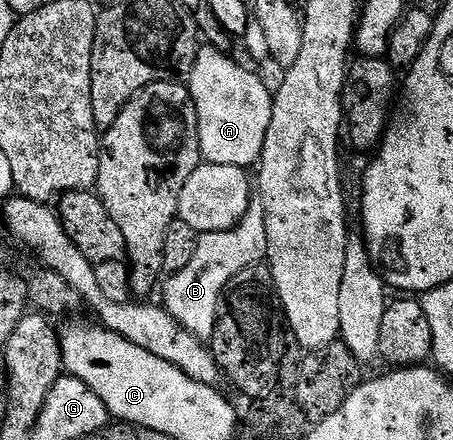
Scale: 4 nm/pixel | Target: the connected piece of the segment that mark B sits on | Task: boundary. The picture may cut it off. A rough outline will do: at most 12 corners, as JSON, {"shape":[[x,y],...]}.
{"shape":[[259,199],[205,233],[164,285],[163,308],[201,339],[216,333],[228,282],[268,255]]}

